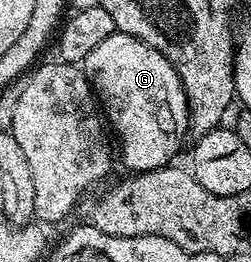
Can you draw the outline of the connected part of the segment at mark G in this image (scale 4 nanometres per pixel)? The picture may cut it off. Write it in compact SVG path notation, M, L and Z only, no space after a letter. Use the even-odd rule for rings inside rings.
M117 31L86 56L81 68L116 133L117 151L127 170L166 168L179 149L179 137L185 137L190 128L187 96L172 64L136 37Z

